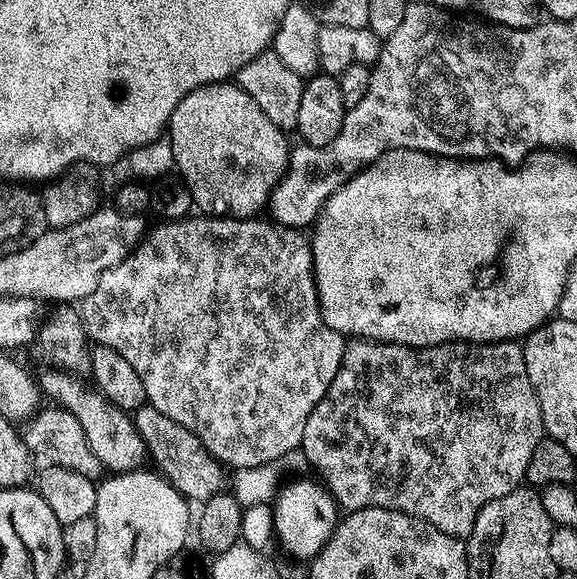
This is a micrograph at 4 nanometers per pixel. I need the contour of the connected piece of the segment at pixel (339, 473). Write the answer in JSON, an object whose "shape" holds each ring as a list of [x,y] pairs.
{"shape":[[[352,339],[344,346],[342,363],[338,367],[338,375],[334,375],[334,383],[330,383],[326,395],[322,395],[310,419],[306,419],[302,456],[309,466],[316,468],[315,476],[323,482],[341,510],[393,509],[422,519],[446,535],[466,539],[474,531],[474,519],[478,519],[478,511],[483,505],[521,488],[530,455],[534,455],[534,447],[538,447],[543,436],[545,431],[538,395],[530,383],[530,375],[526,375],[524,350],[516,341],[450,341],[447,345],[426,345],[422,349],[413,349],[411,345]]]}

